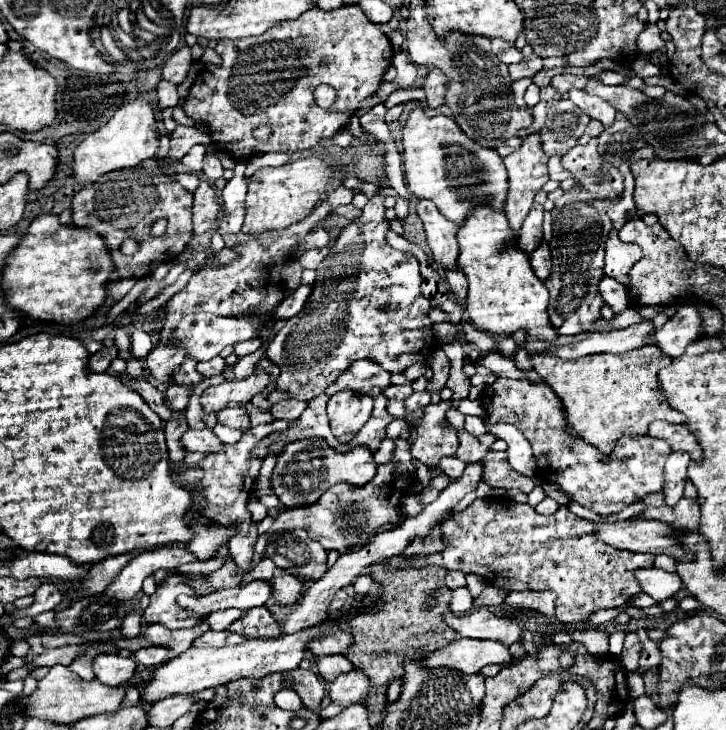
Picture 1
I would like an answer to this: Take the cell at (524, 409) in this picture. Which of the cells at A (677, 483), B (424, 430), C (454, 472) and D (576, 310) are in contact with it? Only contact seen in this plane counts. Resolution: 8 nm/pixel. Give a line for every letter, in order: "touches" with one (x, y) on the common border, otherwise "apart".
A: touches (663, 471)
B: apart
C: apart
D: apart

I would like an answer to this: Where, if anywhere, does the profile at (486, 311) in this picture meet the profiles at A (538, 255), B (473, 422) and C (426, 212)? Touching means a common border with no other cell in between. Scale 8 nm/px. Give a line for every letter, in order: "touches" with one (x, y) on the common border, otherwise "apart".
A: touches (533, 269)
B: apart
C: touches (458, 247)

